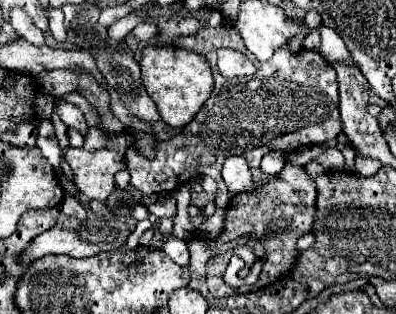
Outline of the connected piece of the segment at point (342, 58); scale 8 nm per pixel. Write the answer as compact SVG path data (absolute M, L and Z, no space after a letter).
M322 25L318 31L320 31L320 37L322 37L320 53L322 53L330 63L346 63L346 65L348 65L348 61L352 61L352 57L350 57L350 53L348 53L342 37L340 37L334 29L324 27L324 25Z

